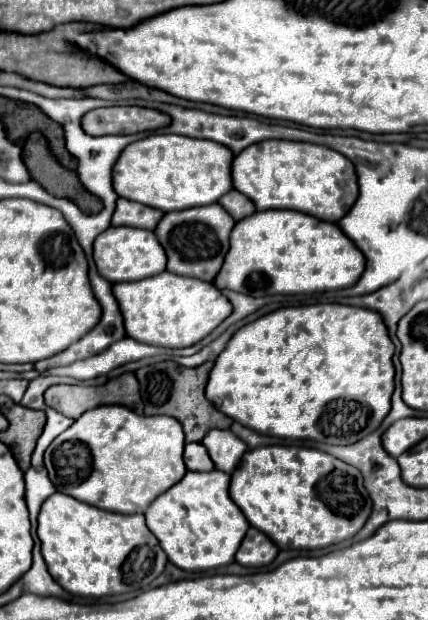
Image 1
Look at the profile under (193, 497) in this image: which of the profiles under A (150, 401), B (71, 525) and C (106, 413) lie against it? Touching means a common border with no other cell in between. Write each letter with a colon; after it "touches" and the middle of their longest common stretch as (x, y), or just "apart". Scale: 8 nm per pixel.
A: apart
B: touches (156, 537)
C: touches (165, 491)

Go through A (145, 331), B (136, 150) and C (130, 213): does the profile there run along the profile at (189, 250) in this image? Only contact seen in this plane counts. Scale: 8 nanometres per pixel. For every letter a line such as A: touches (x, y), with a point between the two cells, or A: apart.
A: touches (188, 276)
B: touches (190, 207)
C: touches (158, 222)

